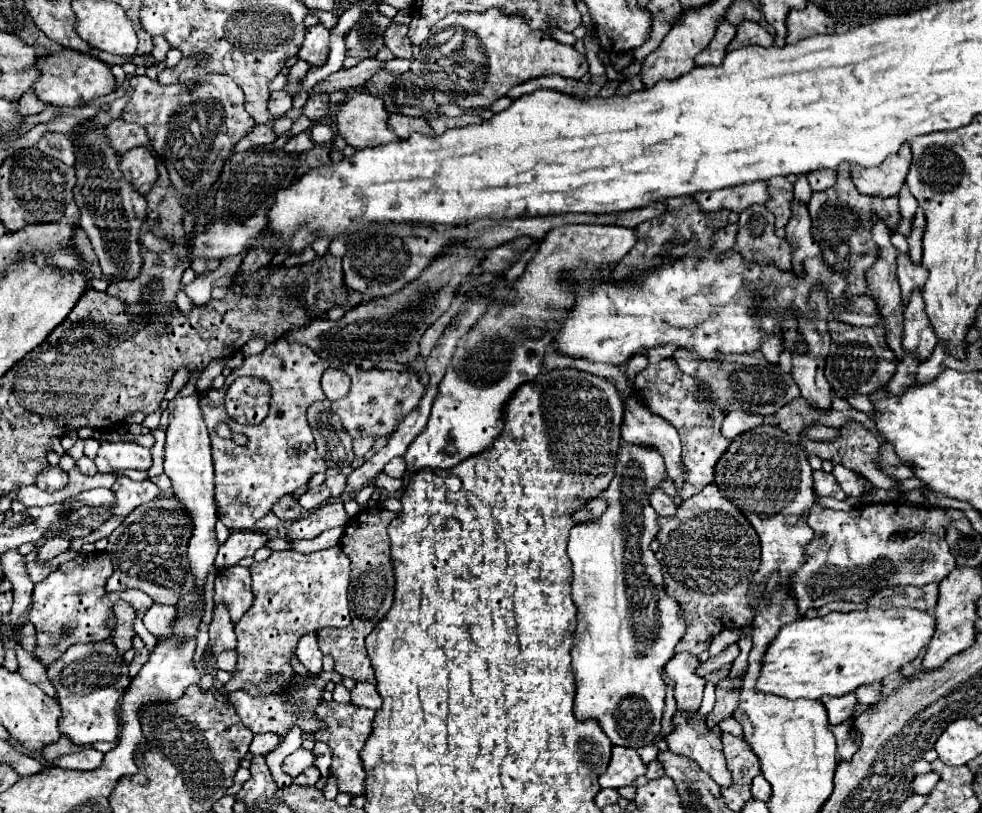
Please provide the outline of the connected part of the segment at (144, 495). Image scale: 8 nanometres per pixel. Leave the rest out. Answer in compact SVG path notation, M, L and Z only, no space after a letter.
M119 476L113 484L113 492L117 496L115 502L115 510L113 514L121 514L127 516L131 510L135 510L135 506L151 502L155 498L161 496L161 490L157 484L153 484L151 480L143 480L143 482L133 482L127 476Z

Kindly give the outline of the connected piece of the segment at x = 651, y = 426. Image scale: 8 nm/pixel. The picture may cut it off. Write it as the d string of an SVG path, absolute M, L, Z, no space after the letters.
M627 398L621 436L625 442L657 448L665 458L669 478L677 488L683 488L687 470L683 468L683 460L681 460L679 434L665 418L653 414L641 402Z

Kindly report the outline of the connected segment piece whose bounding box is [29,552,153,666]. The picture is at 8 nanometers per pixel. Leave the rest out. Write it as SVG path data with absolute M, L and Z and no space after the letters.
M107 552L81 554L71 562L61 564L55 572L51 572L43 582L35 584L33 590L33 606L29 610L29 620L37 628L37 650L35 656L49 666L55 662L71 644L79 642L99 642L111 636L111 606L115 600L125 600L131 604L137 614L145 614L153 600L135 588L123 592L107 592L105 582L111 576L113 566Z

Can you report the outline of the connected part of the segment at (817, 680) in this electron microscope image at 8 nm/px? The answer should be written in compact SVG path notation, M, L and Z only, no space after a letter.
M865 608L853 612L829 612L823 618L801 618L779 630L775 640L769 644L757 690L771 692L785 698L821 698L823 694L845 696L855 692L863 684L881 682L891 672L899 672L901 666L913 662L917 654L929 644L935 632L935 616L917 608Z

